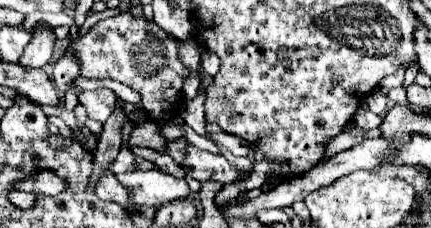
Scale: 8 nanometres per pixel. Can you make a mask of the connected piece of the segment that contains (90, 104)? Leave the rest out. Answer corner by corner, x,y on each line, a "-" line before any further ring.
94,90
94,92
80,92
78,94
80,104
86,108
88,118
98,120
98,122
106,122
108,116
114,112
114,102
116,102
116,94
112,90

